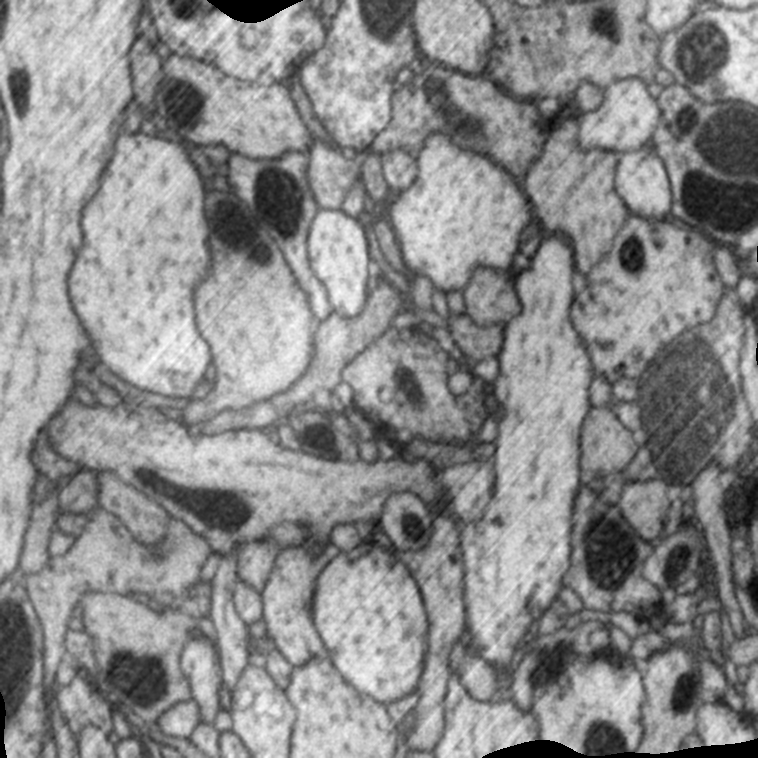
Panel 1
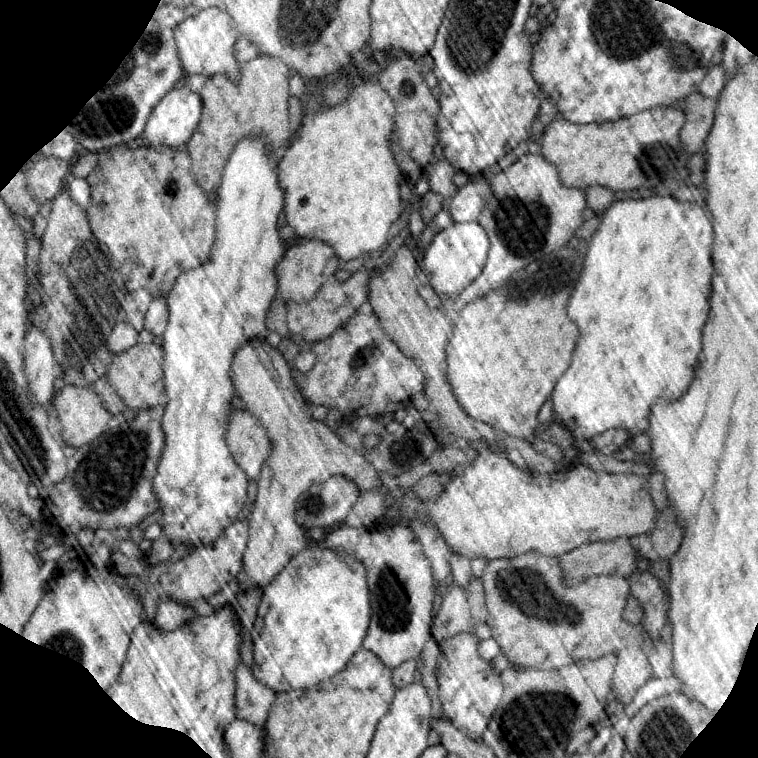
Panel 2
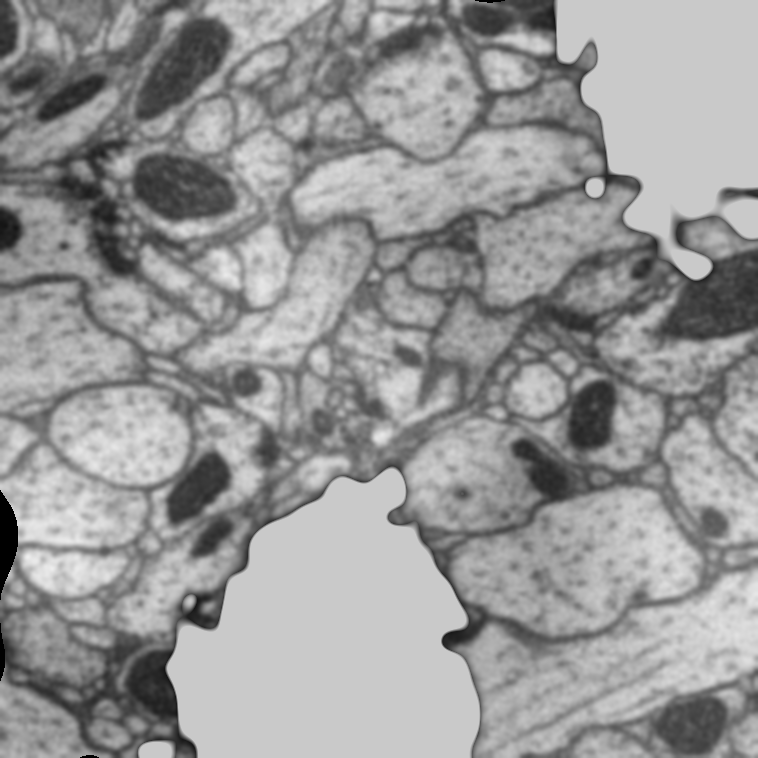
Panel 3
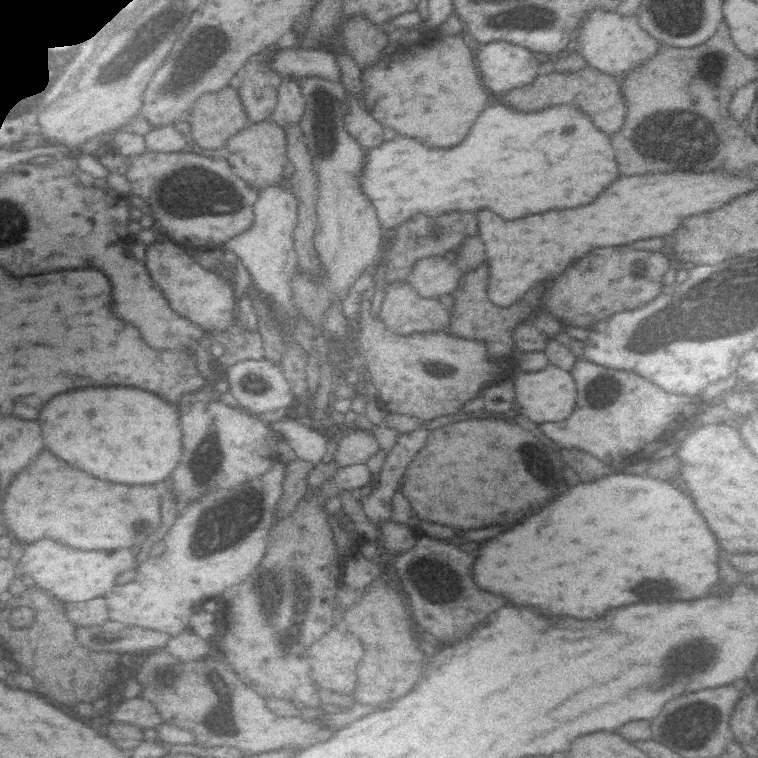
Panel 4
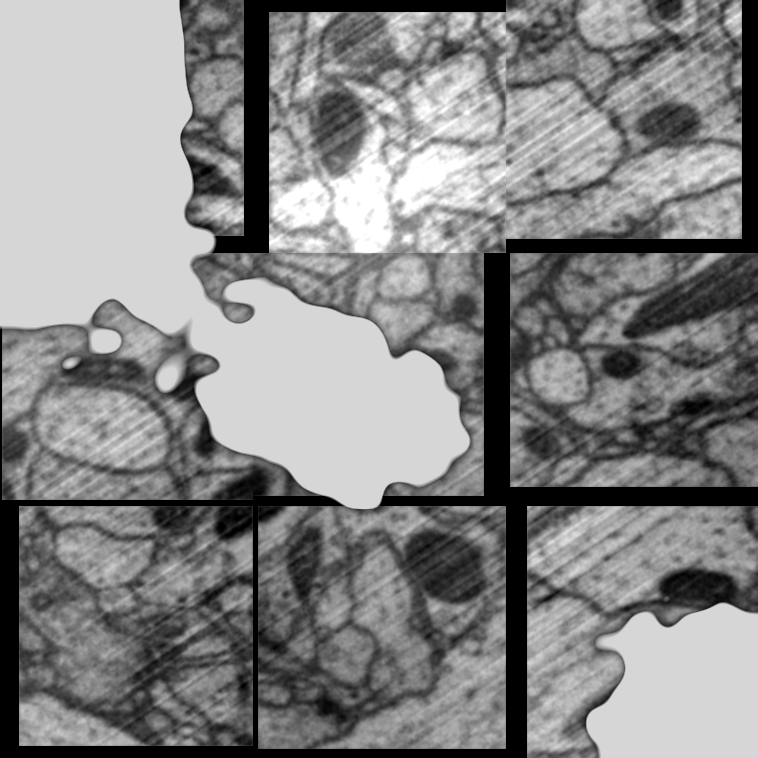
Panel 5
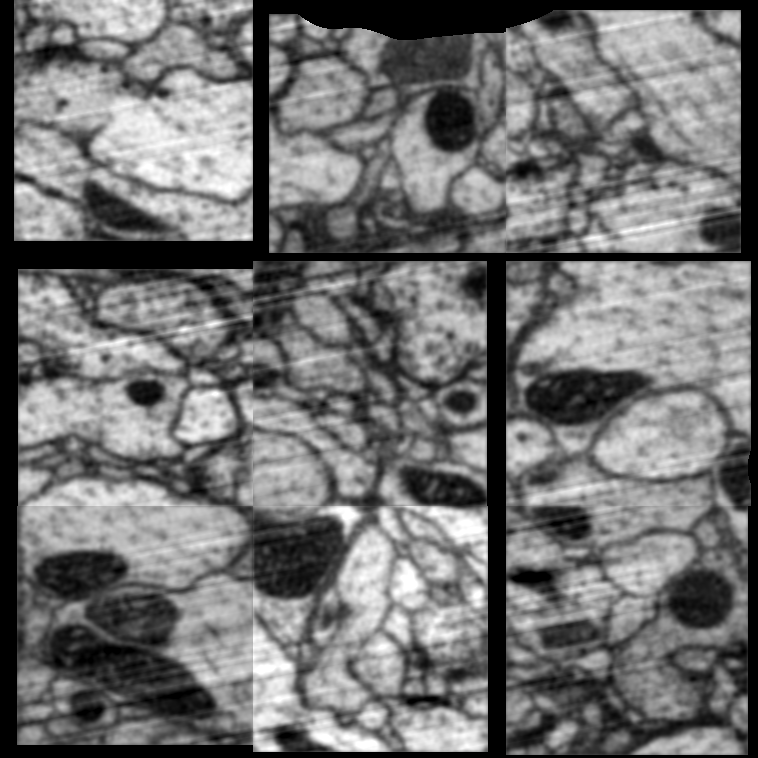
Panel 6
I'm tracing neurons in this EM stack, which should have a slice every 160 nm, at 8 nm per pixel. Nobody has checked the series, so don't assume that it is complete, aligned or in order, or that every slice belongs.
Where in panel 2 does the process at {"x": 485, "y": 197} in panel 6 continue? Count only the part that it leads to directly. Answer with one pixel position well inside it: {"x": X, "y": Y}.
{"x": 250, "y": 445}

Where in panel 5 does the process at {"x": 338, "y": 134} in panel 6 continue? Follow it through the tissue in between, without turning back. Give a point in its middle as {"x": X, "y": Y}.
{"x": 382, "y": 102}

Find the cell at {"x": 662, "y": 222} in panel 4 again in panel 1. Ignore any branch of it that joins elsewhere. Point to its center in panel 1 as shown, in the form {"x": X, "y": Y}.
{"x": 463, "y": 211}

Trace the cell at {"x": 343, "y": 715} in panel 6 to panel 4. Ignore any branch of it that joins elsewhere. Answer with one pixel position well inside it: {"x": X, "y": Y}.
{"x": 392, "y": 664}

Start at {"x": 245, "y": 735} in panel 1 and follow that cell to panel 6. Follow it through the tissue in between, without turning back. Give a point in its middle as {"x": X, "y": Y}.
{"x": 643, "y": 567}

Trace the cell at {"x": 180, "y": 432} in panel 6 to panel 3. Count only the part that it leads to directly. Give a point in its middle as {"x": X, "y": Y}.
{"x": 536, "y": 392}

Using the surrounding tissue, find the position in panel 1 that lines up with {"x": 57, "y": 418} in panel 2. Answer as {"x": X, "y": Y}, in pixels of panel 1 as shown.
{"x": 676, "y": 505}

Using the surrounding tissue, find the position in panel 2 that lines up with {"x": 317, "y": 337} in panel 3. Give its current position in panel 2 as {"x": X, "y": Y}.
{"x": 312, "y": 413}

